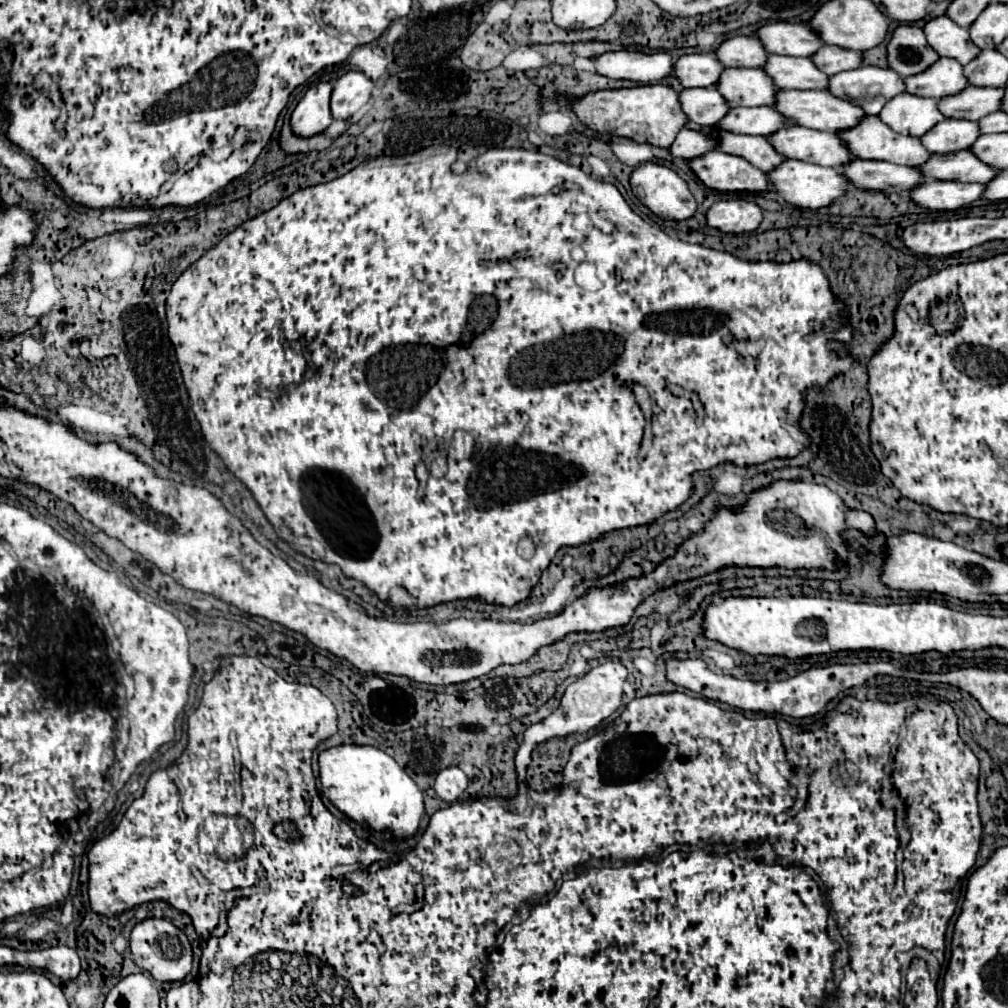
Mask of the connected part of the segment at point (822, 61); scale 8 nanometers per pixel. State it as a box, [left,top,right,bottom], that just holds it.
[812,45,864,75]

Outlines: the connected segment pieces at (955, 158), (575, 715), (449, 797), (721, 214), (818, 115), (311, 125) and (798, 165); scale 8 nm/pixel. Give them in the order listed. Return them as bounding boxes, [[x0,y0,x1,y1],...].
[[924,151,998,183],[514,661,628,779],[434,767,468,801],[706,199,762,233],[774,91,866,133],[290,81,332,137],[768,159,850,209]]

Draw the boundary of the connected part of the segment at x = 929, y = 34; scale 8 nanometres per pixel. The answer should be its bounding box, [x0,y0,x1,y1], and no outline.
[924,17,980,65]

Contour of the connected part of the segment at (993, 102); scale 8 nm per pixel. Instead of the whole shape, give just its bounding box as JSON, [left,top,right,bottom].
[940,87,1004,121]

